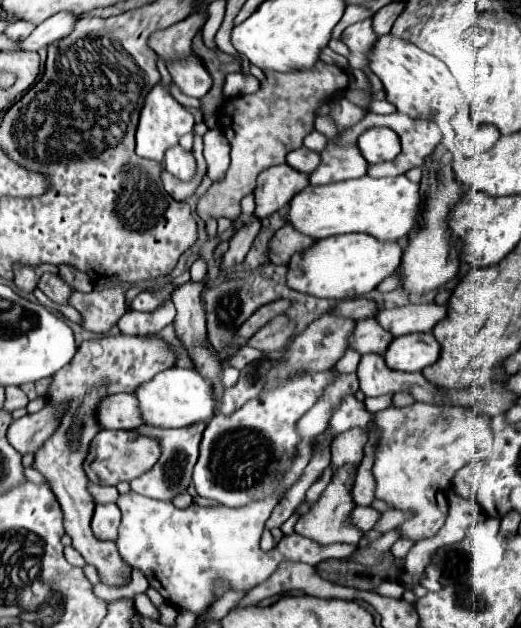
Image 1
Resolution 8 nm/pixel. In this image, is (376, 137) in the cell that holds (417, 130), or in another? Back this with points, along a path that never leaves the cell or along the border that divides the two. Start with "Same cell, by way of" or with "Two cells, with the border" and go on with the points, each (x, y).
Two cells, with the border (360, 135), (372, 127), (384, 126), (395, 131), (400, 140), (401, 151), (395, 159), (381, 164), (369, 164)

